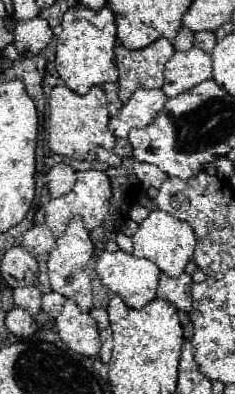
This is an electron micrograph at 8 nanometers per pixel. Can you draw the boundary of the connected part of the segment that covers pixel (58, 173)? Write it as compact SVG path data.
M62 162L52 166L48 172L48 188L50 188L52 198L58 198L58 196L70 192L70 188L74 186L74 180L76 180L76 172L70 166L66 166Z

